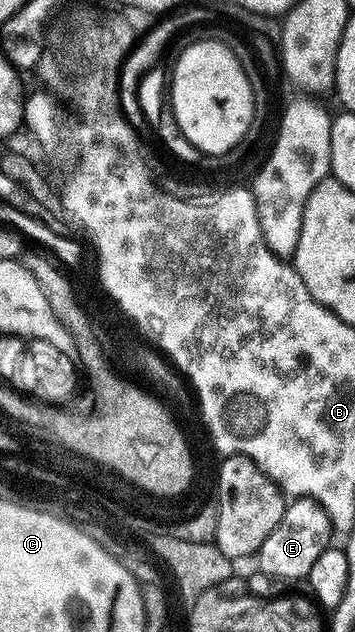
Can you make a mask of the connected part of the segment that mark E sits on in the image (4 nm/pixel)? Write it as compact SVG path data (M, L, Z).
M294 499L287 504L280 523L264 539L256 554L257 568L266 573L270 579L279 577L282 581L298 581L309 578L312 563L320 559L320 555L331 544L332 526L330 516L324 512L317 501Z

